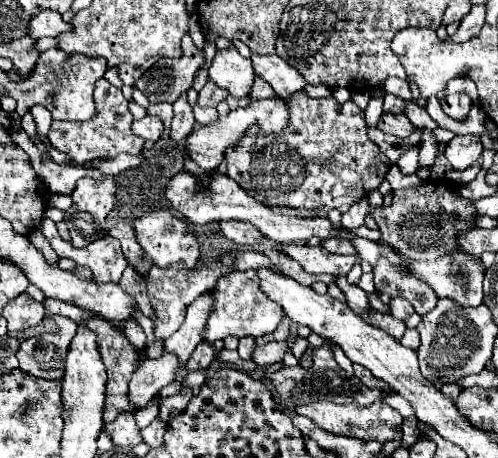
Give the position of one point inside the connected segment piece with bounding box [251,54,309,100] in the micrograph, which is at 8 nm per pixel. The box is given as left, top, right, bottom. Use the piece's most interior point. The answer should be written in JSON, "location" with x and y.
{"location":[285,80]}

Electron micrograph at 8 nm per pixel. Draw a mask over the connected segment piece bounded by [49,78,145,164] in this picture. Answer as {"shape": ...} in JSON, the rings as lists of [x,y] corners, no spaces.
{"shape":[[[101,78],[95,84],[95,106],[97,112],[95,118],[91,118],[91,122],[53,122],[49,132],[51,144],[57,150],[67,152],[75,164],[83,164],[85,160],[93,158],[113,158],[121,152],[139,156],[143,152],[145,140],[131,132],[133,116],[129,112],[129,102],[121,94],[121,88],[115,88],[105,78]]]}

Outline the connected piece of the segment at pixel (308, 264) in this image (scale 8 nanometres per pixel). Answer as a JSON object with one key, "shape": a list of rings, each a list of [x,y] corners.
{"shape":[[[287,244],[281,246],[279,250],[287,252],[293,256],[309,274],[335,274],[335,276],[345,276],[359,260],[357,256],[337,256],[331,254],[323,248],[309,248],[309,246],[297,246],[297,244]]]}

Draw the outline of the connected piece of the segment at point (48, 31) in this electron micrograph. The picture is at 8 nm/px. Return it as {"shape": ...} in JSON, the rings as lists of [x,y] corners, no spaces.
{"shape":[[[47,8],[41,10],[38,15],[29,22],[29,34],[35,38],[43,38],[43,36],[59,36],[63,32],[71,30],[71,24],[65,22],[61,18],[59,12]]]}

